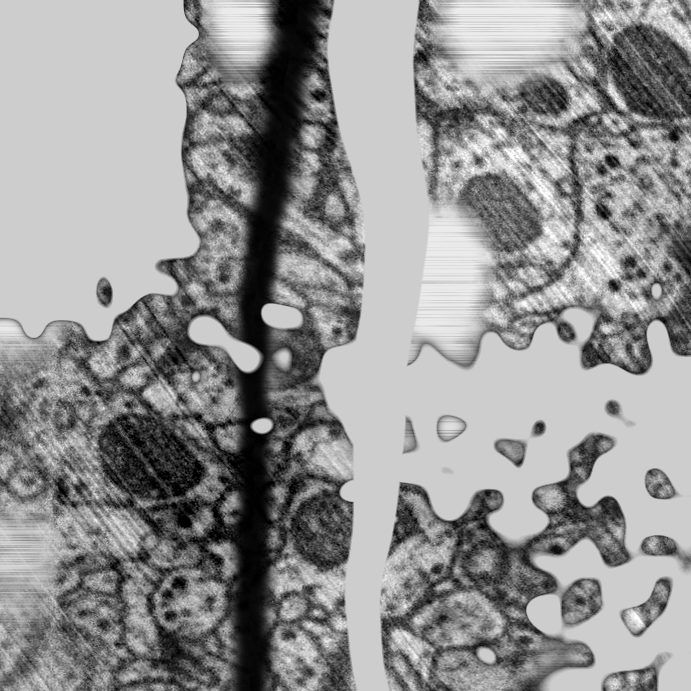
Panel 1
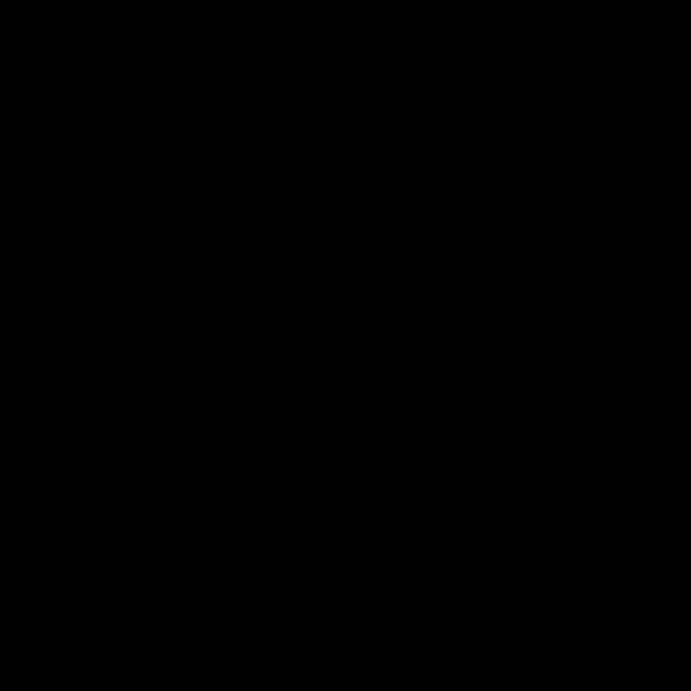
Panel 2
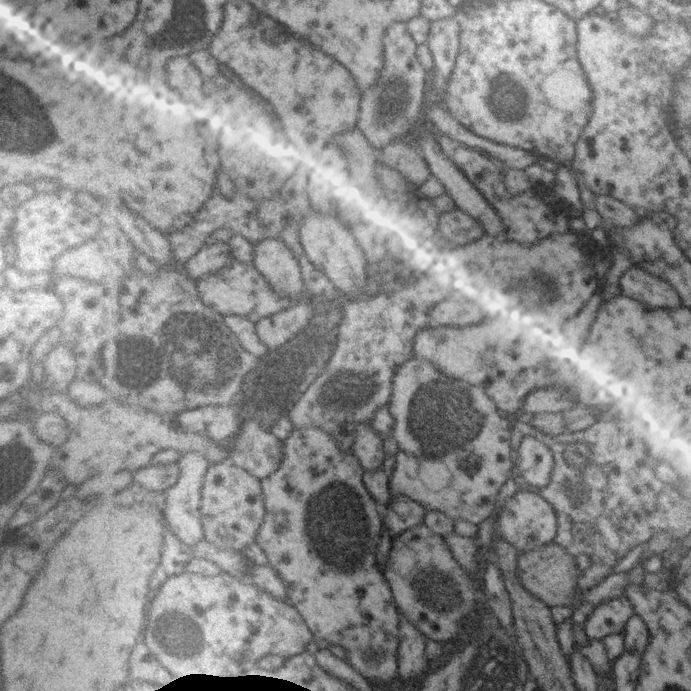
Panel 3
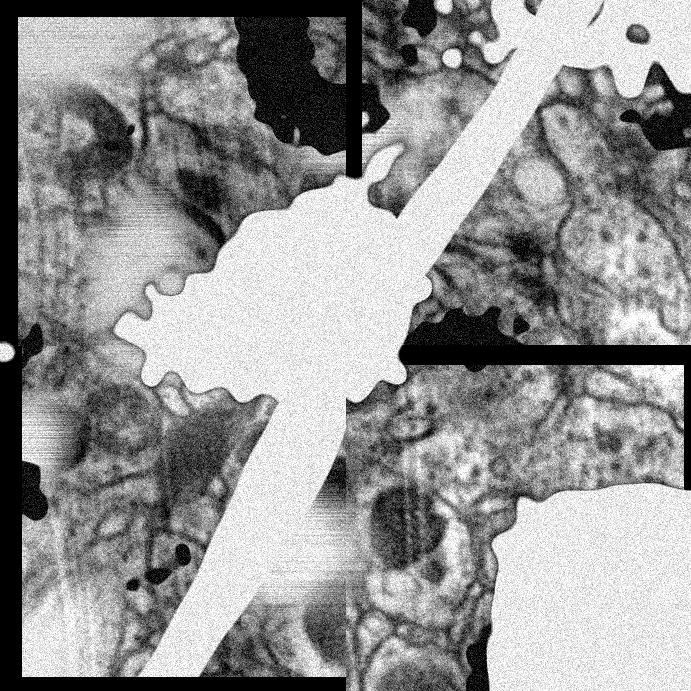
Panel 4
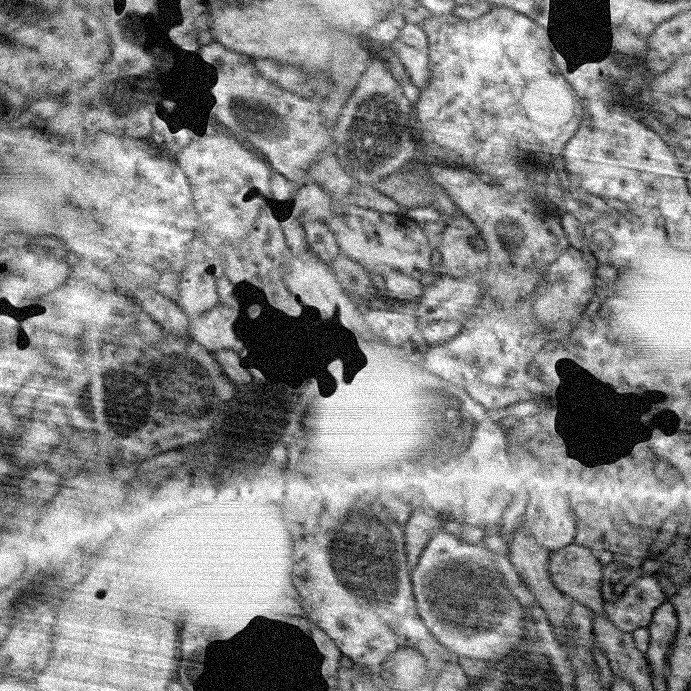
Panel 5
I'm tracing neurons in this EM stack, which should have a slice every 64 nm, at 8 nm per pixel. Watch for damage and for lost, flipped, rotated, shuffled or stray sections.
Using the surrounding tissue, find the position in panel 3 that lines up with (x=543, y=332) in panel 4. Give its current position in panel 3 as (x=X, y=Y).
(x=555, y=240)

